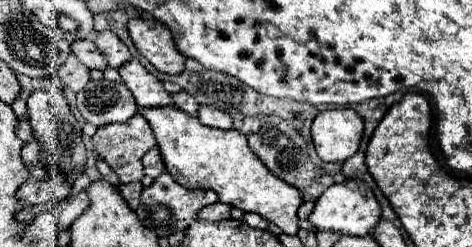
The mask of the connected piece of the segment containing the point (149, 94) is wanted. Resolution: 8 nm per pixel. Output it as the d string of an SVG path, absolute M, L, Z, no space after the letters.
M129 60L125 66L119 68L119 74L123 78L123 82L127 84L127 88L133 92L137 106L169 106L171 94L163 90L163 84L149 74L143 64L139 60Z

